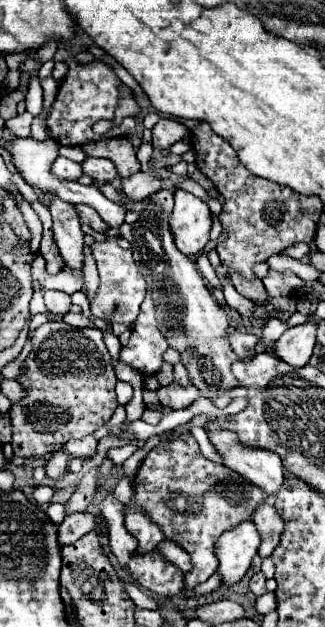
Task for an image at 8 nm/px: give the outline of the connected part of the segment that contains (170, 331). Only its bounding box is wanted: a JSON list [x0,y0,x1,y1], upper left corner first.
[120,189,236,397]

